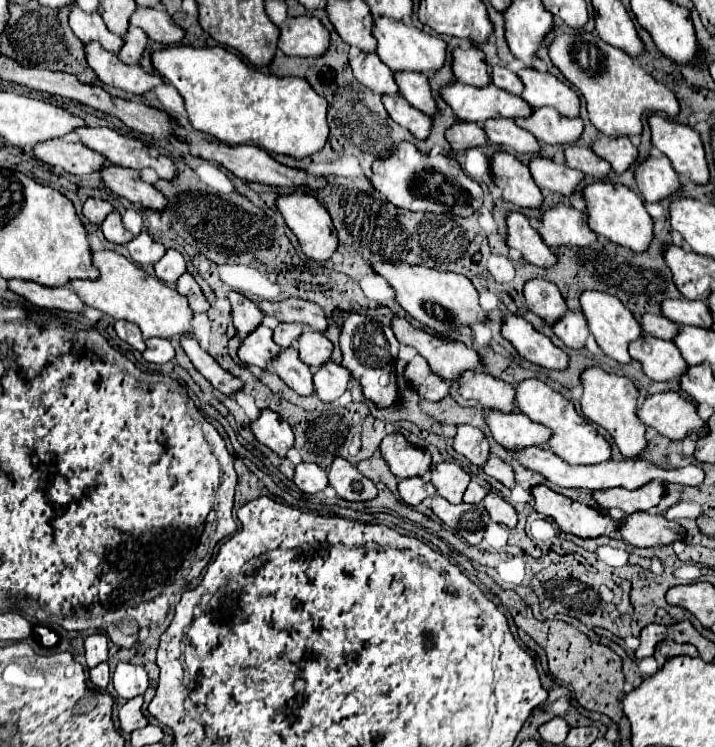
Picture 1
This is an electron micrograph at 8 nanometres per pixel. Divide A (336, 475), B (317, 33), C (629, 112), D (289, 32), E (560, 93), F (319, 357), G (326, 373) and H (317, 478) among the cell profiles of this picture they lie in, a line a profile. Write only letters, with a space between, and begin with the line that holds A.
A
B D
C
E
F
G
H

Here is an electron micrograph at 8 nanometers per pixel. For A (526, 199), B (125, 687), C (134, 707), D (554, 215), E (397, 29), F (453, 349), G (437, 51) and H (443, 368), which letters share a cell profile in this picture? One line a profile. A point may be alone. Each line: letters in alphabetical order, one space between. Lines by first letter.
A
B
C
D
E G
F H

